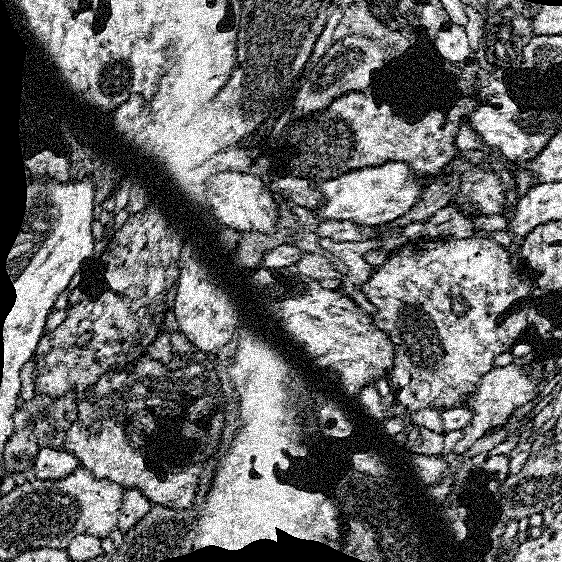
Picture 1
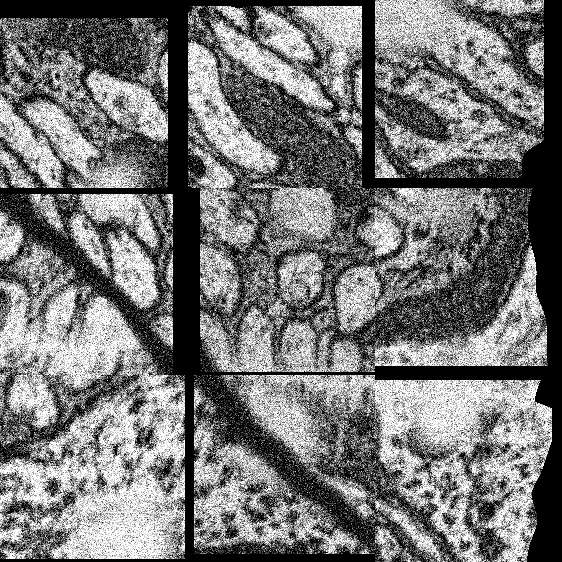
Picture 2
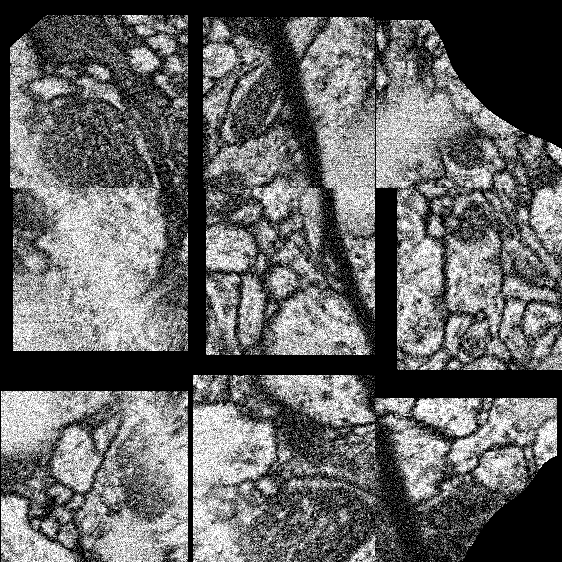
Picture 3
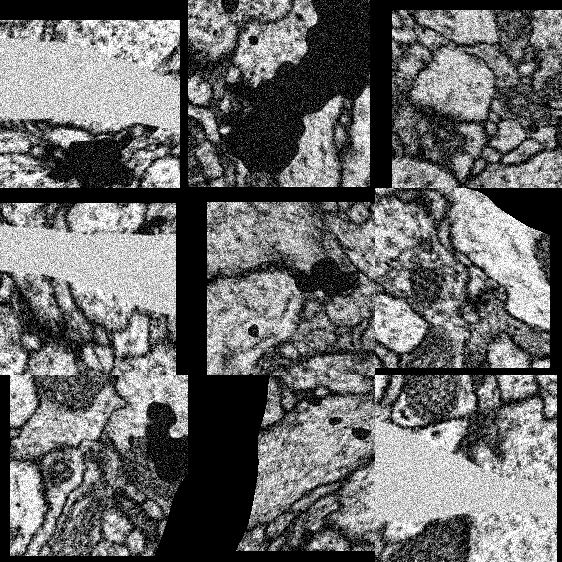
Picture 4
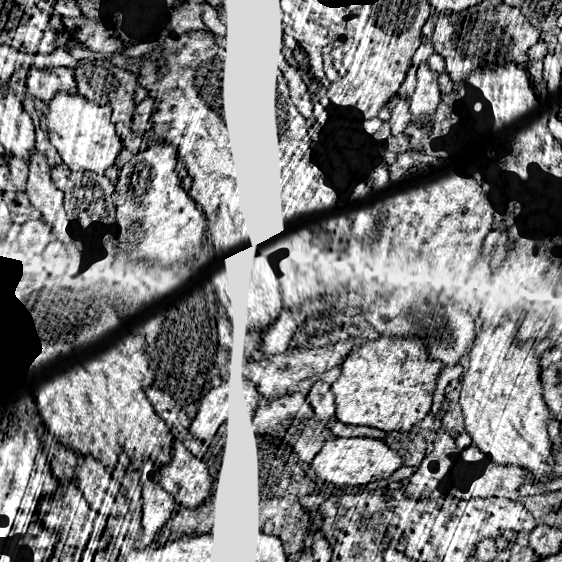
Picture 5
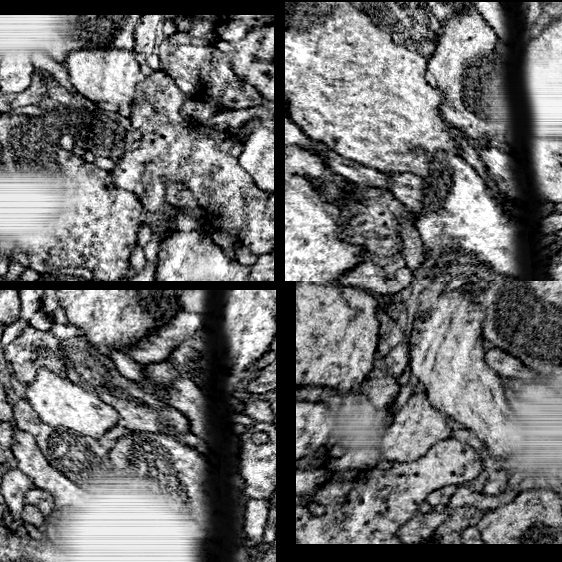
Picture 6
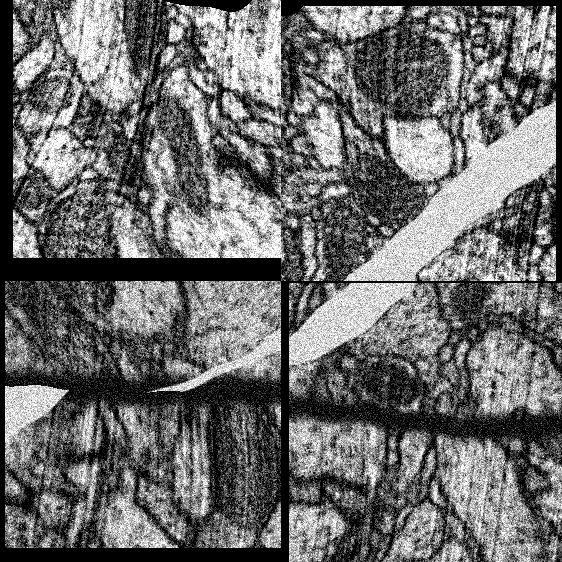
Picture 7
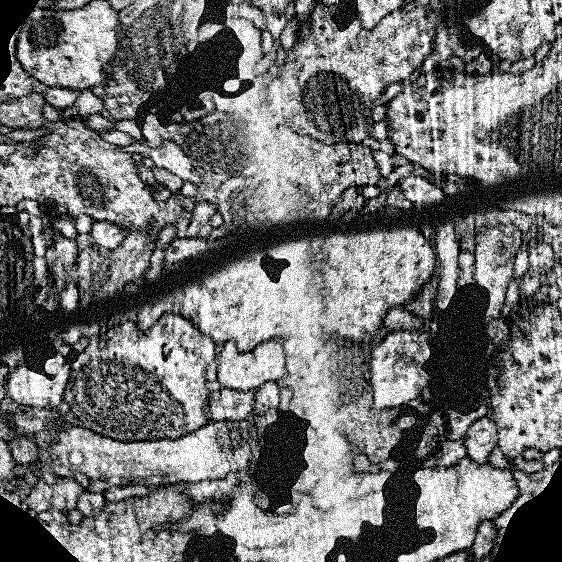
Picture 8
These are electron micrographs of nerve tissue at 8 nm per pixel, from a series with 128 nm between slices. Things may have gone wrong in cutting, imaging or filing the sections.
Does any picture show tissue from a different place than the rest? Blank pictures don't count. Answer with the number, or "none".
2

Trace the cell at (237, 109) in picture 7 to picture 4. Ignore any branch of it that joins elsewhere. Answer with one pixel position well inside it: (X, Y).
(192, 88)

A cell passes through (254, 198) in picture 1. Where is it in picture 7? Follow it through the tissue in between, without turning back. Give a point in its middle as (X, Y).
(192, 473)

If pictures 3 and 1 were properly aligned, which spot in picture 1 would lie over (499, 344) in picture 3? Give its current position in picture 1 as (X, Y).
(436, 464)

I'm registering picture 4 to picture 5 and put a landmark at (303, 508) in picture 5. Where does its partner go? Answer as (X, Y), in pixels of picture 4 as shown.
(471, 316)

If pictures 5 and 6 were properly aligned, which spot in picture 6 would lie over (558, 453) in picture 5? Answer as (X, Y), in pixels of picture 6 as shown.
(499, 378)

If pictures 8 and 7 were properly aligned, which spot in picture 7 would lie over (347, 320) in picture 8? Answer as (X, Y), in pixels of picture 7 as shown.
(293, 453)

